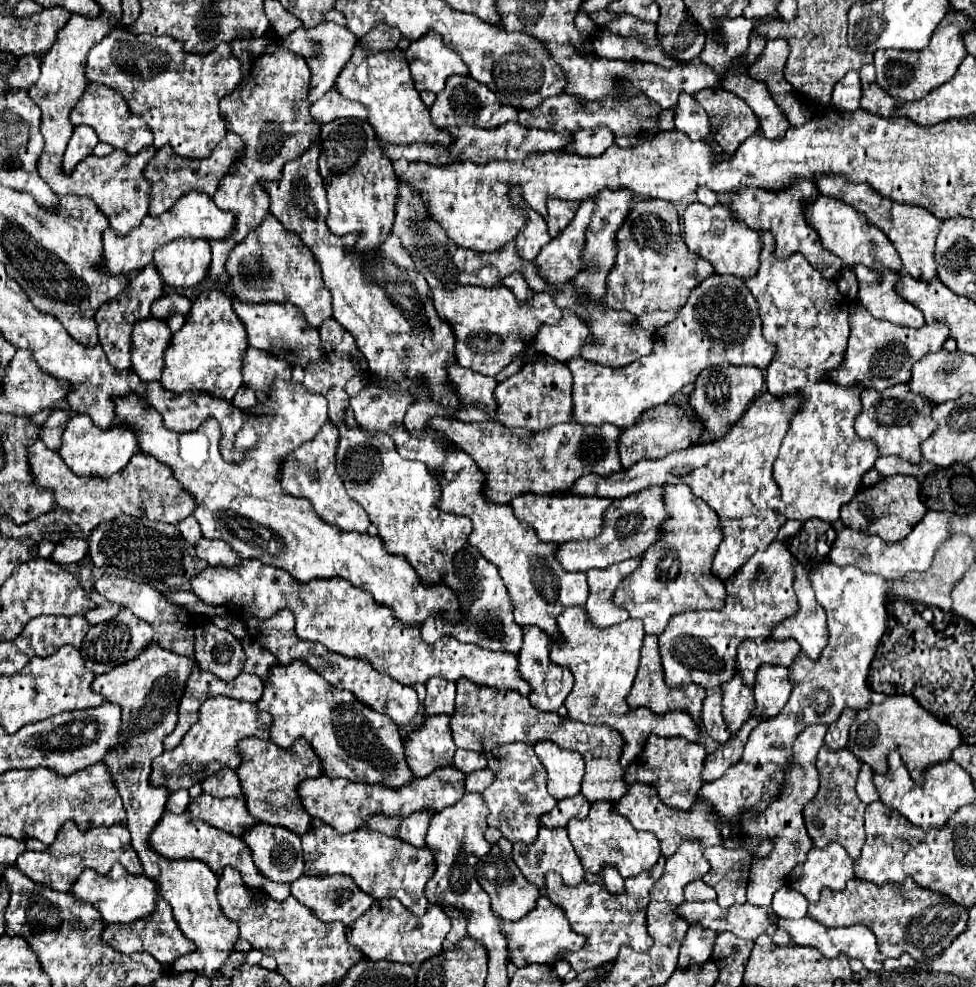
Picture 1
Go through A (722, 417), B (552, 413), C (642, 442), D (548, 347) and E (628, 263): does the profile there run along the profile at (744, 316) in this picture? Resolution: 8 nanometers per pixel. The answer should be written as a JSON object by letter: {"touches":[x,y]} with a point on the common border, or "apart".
{"A":{"touches":[731,364]},"B":{"touches":[571,390]},"C":{"touches":[642,414]},"D":{"touches":[570,358]},"E":{"touches":[693,289]}}

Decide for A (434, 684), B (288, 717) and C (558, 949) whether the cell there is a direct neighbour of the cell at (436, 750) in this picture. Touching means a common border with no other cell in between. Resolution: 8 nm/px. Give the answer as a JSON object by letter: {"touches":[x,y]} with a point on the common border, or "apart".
{"A":{"touches":[440,713]},"B":{"touches":[404,759]},"C":"apart"}

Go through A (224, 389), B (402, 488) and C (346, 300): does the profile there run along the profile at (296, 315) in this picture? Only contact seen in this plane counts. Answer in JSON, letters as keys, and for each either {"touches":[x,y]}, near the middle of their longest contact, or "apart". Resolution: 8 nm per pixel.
{"A":{"touches":[242,321]},"B":{"touches":[323,350]},"C":"apart"}

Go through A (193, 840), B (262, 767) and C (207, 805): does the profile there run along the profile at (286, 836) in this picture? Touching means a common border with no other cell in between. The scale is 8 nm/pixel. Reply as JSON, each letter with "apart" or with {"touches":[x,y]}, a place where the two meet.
{"A":{"touches":[257,867]},"B":{"touches":[279,826]},"C":{"touches":[249,827]}}

